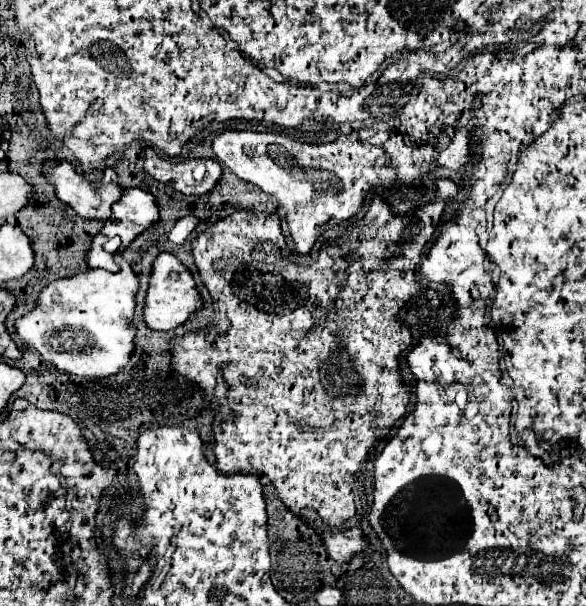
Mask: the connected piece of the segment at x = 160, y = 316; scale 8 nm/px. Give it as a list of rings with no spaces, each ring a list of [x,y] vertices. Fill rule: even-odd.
[[[159,253],[153,263],[149,289],[145,295],[145,307],[143,307],[143,321],[147,323],[147,327],[151,327],[155,331],[175,329],[177,325],[185,323],[187,317],[199,307],[201,307],[201,297],[195,289],[195,281],[193,281],[189,269],[175,255]]]

